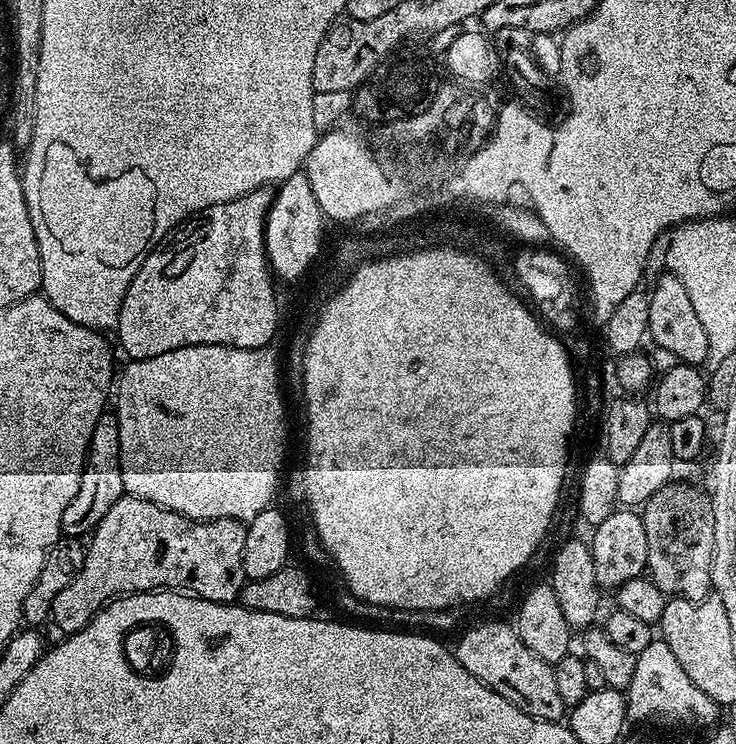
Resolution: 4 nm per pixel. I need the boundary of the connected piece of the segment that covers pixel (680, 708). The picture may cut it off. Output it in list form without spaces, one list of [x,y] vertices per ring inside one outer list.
[[[653,638],[646,650],[636,653],[634,678],[630,678],[630,686],[626,690],[628,697],[628,714],[633,721],[649,720],[652,724],[681,724],[684,728],[704,728],[716,720],[718,705],[690,678],[686,670],[674,658],[670,646],[662,638]]]

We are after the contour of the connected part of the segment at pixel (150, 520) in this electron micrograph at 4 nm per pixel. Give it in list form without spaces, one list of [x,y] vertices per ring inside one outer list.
[[[125,494],[90,533],[82,570],[54,598],[50,619],[58,622],[65,636],[72,636],[85,628],[109,600],[131,592],[183,590],[203,600],[231,604],[239,601],[246,583],[242,566],[245,546],[246,527],[239,520],[191,520]]]

